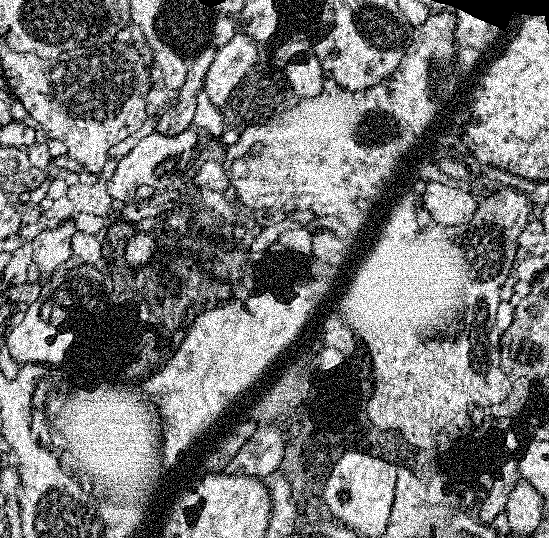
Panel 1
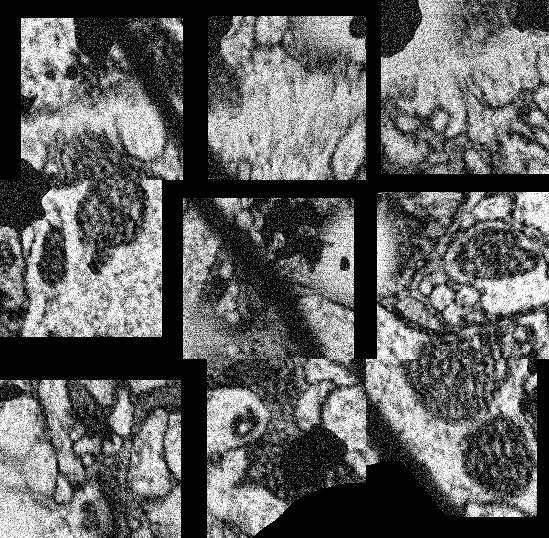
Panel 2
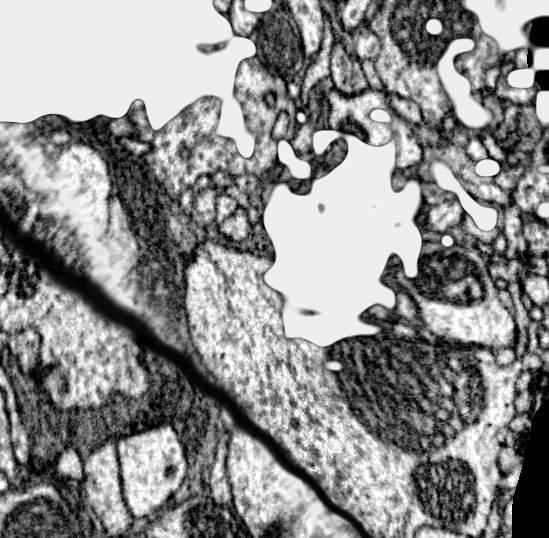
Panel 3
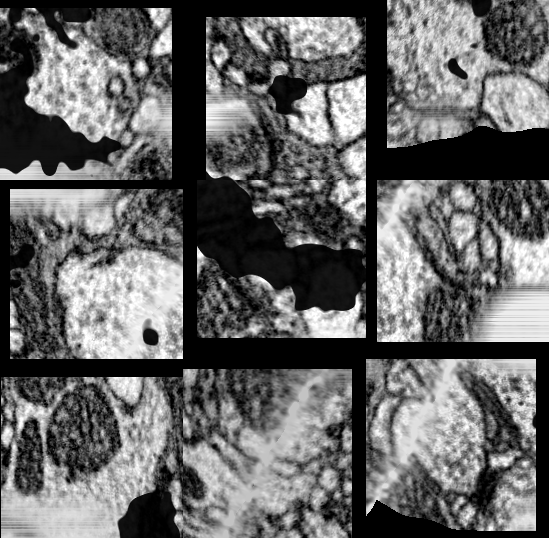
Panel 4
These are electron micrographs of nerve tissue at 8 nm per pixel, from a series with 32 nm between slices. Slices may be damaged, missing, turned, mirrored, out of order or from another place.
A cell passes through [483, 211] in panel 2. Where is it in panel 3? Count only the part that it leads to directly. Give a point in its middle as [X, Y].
[442, 217]

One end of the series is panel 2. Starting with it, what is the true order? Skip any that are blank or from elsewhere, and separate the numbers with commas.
2, 4, 1, 3

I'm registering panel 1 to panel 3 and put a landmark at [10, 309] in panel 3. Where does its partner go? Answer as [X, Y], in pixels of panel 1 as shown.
[491, 385]

